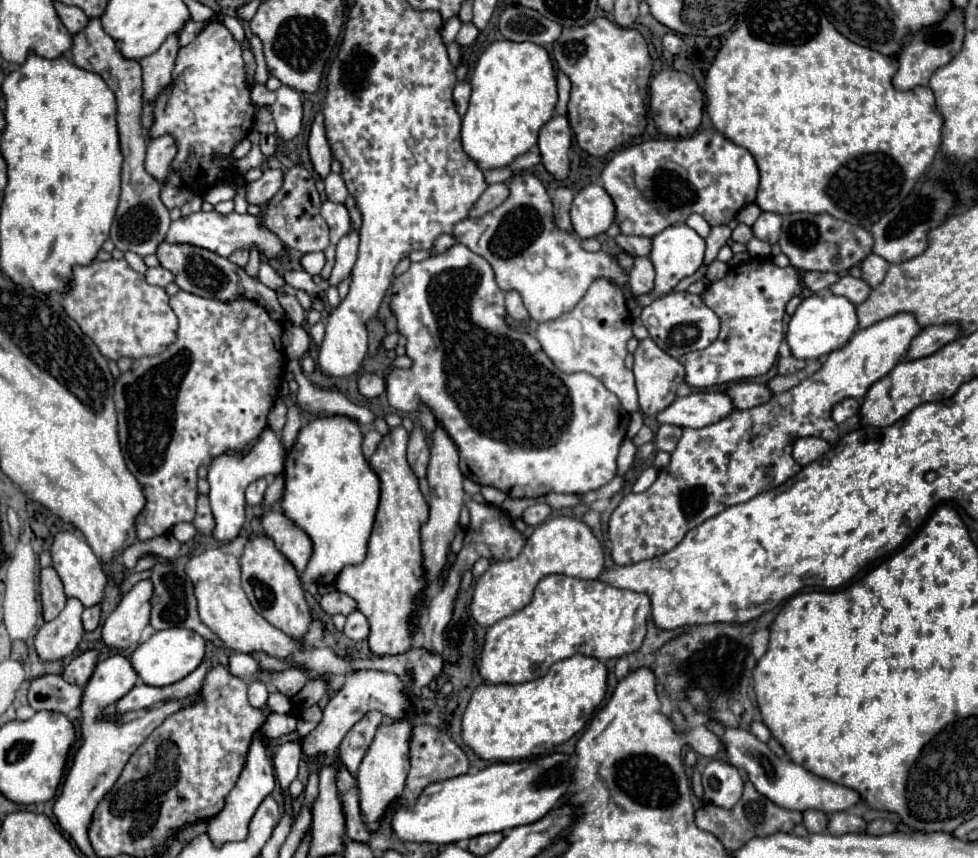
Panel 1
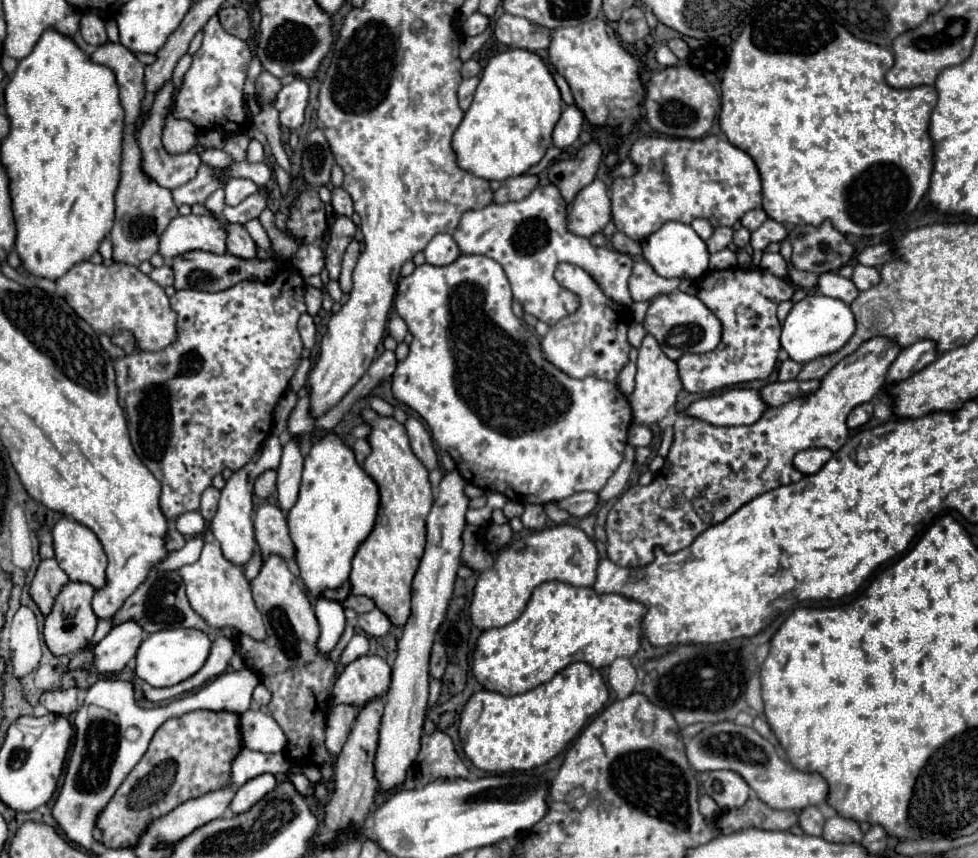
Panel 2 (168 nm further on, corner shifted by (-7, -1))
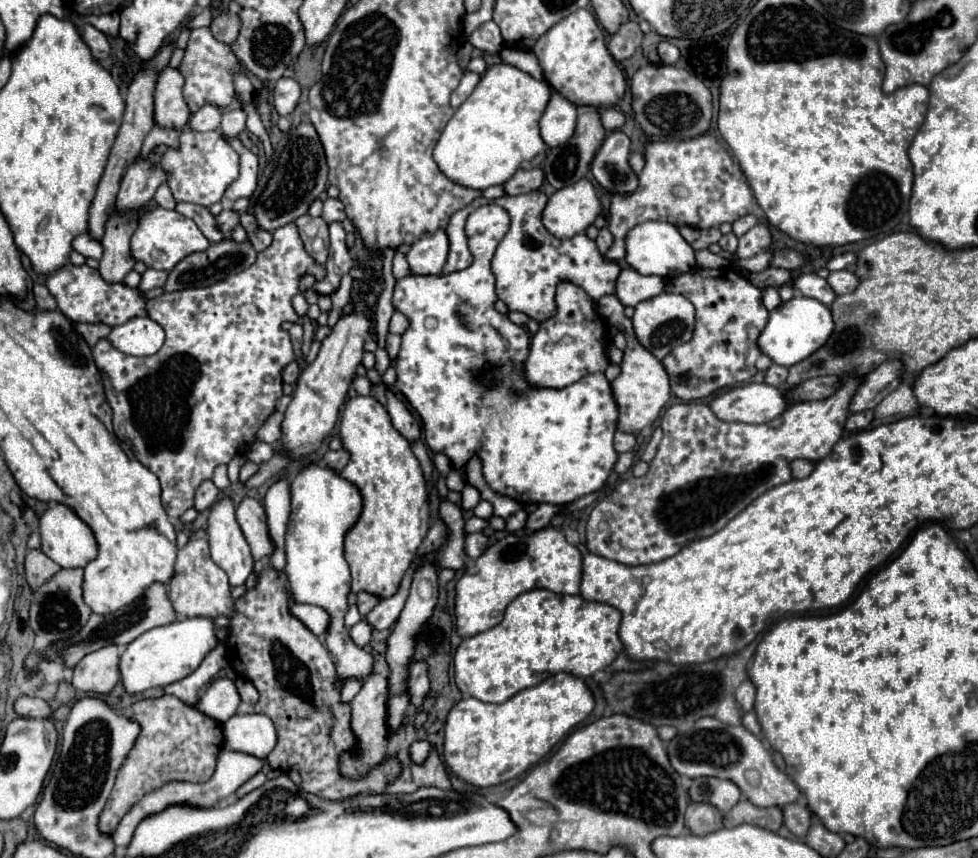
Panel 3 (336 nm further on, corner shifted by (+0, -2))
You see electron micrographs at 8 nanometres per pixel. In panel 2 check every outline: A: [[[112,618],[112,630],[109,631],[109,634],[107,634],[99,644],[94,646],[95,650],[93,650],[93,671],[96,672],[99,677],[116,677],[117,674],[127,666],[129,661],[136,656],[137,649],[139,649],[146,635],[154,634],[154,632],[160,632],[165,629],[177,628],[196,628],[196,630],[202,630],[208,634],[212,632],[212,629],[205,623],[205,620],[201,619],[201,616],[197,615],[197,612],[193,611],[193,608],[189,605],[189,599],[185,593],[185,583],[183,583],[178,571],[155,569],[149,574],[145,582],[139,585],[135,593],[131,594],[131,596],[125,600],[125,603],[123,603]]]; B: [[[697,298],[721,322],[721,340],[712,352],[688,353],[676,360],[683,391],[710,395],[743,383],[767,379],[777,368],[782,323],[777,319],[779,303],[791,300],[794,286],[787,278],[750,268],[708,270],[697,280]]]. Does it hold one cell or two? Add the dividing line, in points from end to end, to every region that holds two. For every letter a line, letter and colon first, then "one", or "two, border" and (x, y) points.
A: two, border (113, 627), (119, 623), (133, 620), (145, 635)
B: one

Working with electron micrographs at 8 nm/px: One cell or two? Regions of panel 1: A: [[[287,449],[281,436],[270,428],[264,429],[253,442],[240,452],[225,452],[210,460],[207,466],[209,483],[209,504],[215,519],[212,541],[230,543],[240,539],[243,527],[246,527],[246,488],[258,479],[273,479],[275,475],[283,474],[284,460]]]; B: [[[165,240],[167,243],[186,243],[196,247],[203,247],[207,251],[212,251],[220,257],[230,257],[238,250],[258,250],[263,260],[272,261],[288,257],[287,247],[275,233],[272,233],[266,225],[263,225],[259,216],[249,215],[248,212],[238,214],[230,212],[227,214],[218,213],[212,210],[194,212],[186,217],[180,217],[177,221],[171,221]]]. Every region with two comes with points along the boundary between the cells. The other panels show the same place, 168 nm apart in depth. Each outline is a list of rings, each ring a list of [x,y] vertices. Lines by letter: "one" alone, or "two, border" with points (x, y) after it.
A: one
B: one

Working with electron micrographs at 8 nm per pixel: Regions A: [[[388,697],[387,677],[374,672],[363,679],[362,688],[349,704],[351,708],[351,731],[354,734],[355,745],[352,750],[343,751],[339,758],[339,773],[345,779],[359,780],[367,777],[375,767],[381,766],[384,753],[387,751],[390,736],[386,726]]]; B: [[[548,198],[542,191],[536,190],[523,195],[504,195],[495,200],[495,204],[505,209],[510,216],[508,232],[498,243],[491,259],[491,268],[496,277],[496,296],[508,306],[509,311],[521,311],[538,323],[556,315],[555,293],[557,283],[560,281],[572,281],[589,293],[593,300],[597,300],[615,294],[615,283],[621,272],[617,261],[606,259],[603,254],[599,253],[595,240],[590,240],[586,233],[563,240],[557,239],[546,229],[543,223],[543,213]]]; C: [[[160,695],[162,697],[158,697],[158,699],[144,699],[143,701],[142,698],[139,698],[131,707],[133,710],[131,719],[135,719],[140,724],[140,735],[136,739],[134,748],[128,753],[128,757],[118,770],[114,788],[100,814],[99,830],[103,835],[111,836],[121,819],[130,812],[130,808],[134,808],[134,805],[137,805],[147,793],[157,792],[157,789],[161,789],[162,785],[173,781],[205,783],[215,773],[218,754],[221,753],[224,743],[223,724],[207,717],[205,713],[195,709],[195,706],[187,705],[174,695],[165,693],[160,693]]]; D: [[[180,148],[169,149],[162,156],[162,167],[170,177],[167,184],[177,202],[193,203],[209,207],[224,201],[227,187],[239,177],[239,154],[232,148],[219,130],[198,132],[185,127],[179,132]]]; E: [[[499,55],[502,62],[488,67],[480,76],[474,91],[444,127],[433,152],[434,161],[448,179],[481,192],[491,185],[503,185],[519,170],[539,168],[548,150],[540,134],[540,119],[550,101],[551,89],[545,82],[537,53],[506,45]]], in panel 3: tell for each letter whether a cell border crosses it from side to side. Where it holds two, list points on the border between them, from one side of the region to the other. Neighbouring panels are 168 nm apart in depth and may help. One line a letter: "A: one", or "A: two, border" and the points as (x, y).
A: one
B: one
C: one
D: one
E: two, border (502, 62), (514, 64), (539, 80), (544, 80)

